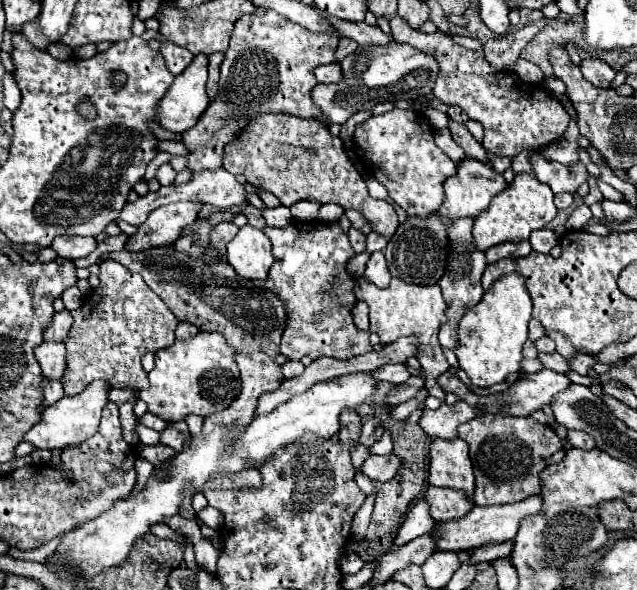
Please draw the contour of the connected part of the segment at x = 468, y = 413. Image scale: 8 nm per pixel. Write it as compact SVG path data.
M458 400L454 406L442 404L438 410L424 408L420 426L432 438L436 438L436 436L438 438L456 438L460 424L470 422L482 414L486 414L486 412L480 406L470 406L468 402Z

